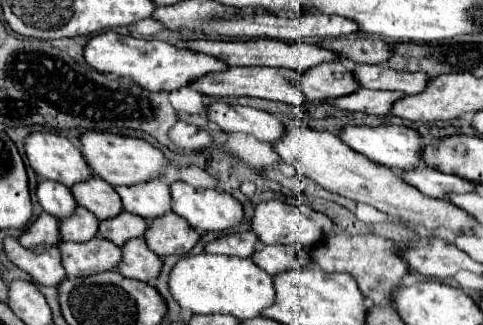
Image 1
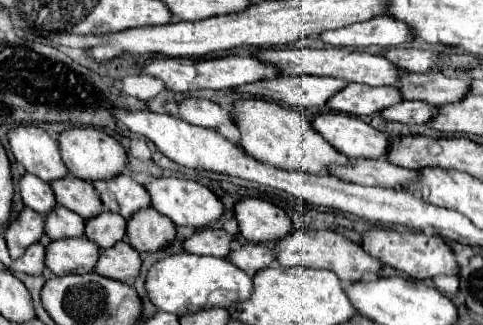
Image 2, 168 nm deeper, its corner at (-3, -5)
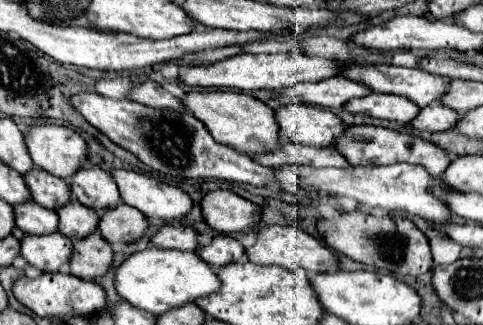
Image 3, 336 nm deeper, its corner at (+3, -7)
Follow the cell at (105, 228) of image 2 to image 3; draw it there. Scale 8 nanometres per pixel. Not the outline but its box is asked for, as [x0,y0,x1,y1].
[56,200,100,242]

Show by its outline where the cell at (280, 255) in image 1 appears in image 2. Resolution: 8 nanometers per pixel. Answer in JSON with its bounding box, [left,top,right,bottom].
[230,244,274,274]

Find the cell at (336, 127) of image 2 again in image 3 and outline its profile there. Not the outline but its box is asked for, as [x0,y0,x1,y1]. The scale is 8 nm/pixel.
[276,104,348,148]

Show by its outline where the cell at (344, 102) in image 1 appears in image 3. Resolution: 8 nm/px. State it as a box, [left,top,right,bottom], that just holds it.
[412,104,458,132]

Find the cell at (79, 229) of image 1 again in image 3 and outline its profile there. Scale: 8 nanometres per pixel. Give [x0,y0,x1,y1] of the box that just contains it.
[14,202,58,234]

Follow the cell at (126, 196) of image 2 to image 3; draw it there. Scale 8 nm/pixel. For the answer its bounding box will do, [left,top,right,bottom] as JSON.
[70,166,122,212]

